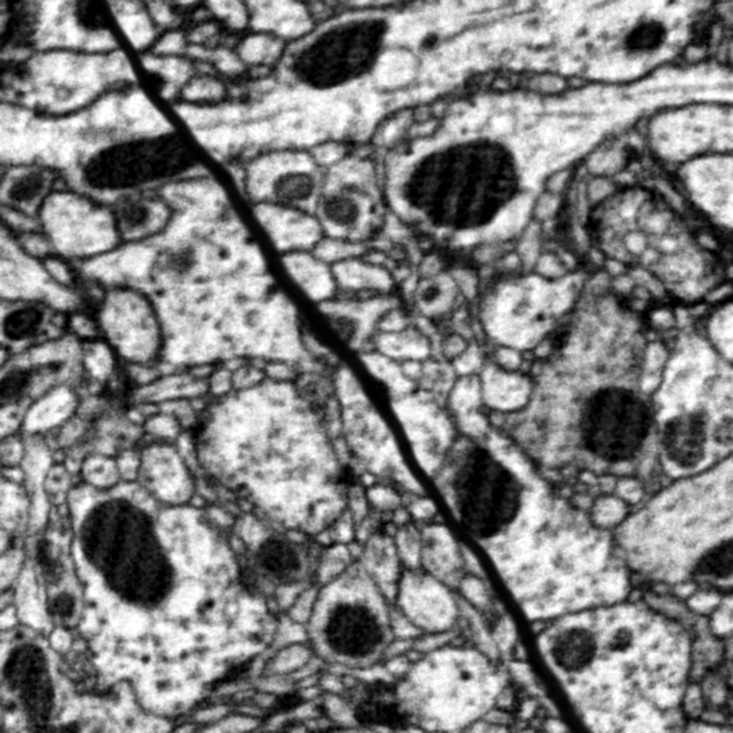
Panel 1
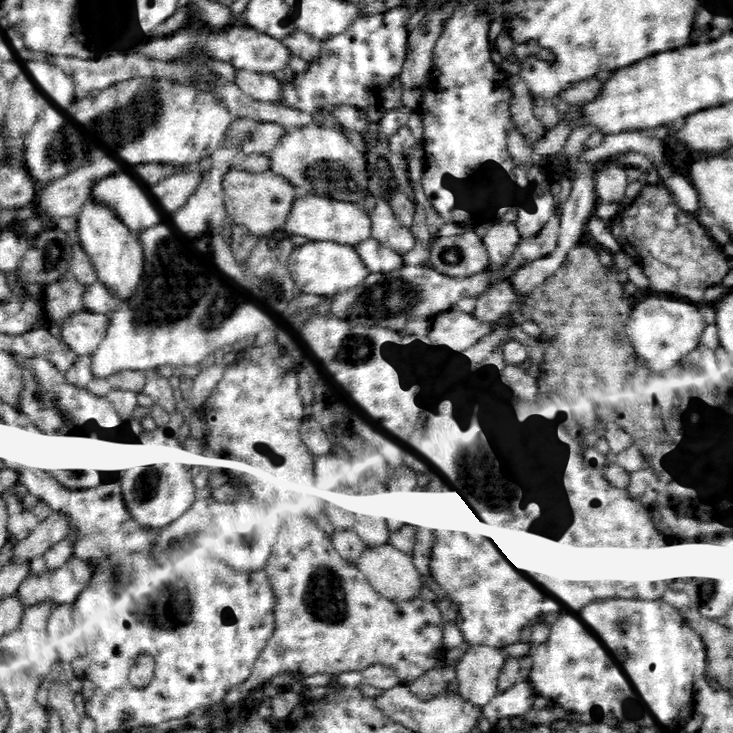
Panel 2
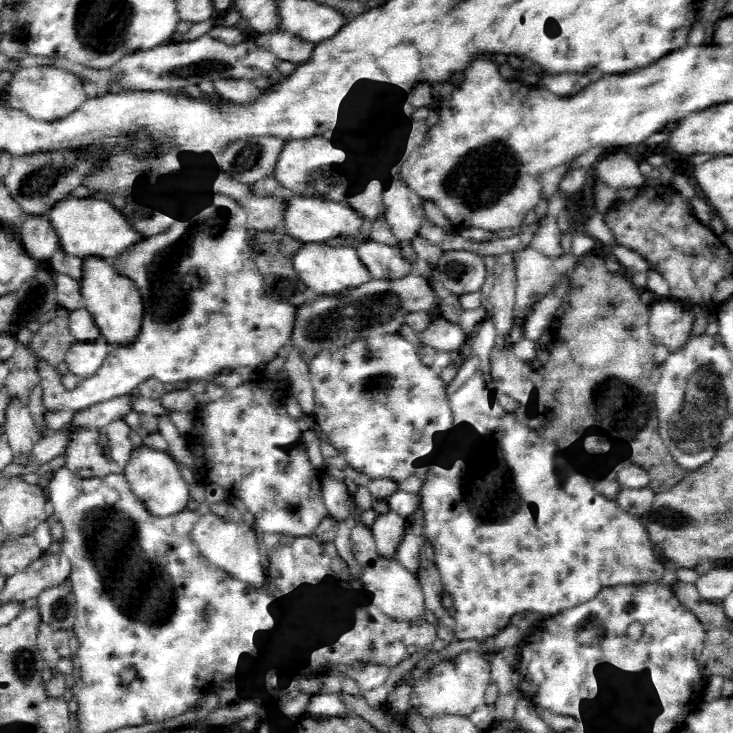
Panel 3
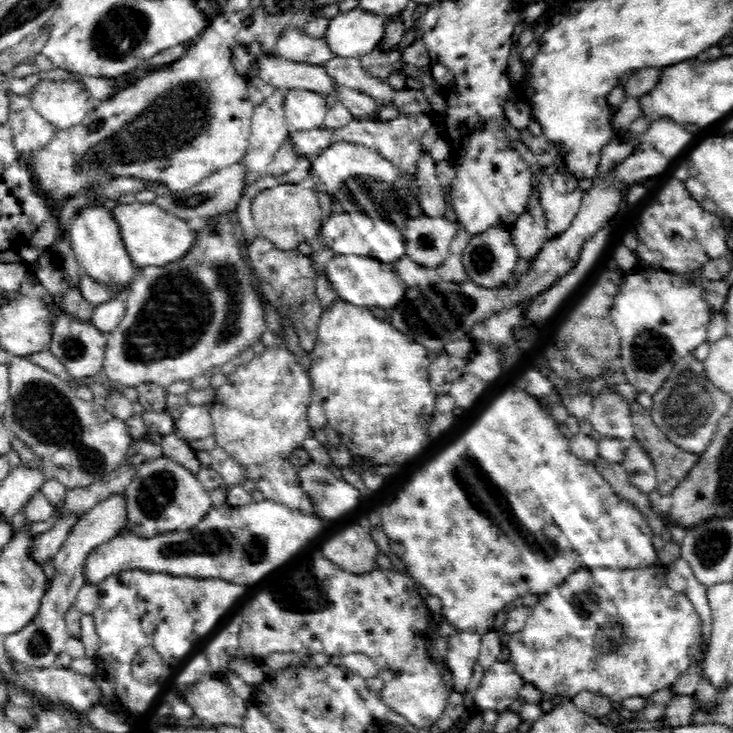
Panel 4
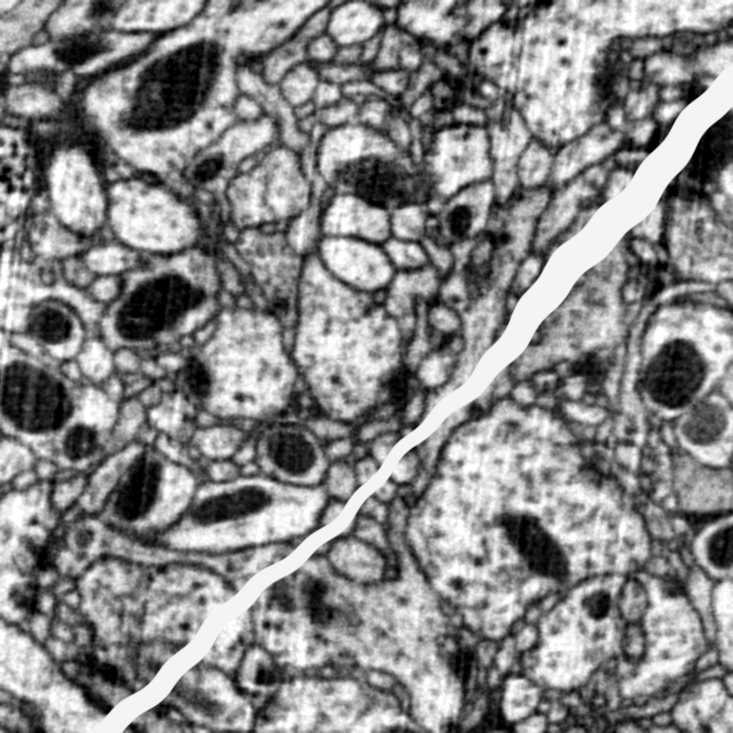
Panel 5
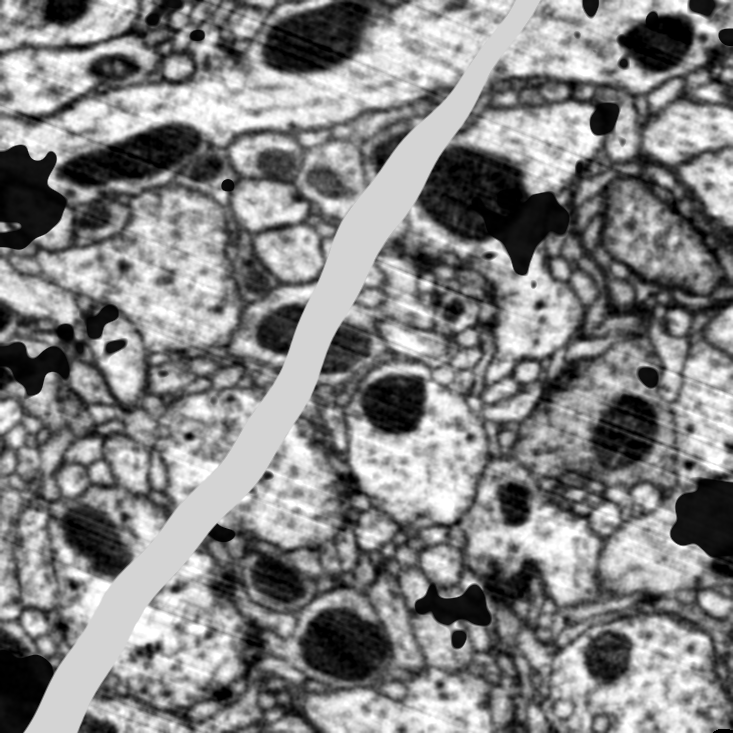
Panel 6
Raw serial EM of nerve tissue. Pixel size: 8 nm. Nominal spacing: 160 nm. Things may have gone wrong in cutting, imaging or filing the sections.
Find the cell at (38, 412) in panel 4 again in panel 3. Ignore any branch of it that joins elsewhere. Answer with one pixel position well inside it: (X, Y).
(83, 457)

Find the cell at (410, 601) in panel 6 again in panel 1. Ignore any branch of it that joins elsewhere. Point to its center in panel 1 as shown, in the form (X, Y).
(408, 544)

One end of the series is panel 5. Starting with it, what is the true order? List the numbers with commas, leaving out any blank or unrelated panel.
5, 4, 2, 3, 1, 6

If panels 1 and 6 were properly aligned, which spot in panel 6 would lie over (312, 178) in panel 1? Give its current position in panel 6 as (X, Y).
(306, 156)

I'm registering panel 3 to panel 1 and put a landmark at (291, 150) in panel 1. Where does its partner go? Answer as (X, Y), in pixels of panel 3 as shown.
(305, 141)

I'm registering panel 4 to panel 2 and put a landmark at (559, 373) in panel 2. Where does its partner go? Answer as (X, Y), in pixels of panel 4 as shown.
(551, 359)

